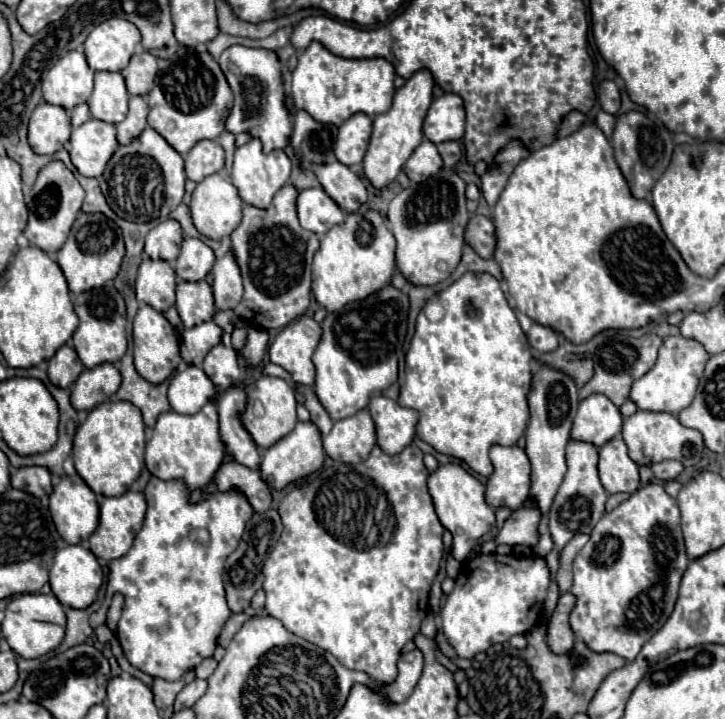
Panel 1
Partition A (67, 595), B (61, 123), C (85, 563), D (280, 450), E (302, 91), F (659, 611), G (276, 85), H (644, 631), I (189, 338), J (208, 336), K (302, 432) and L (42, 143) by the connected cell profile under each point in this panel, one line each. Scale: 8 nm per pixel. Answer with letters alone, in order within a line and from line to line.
A C
B L
D K
E
F H
G
I J

